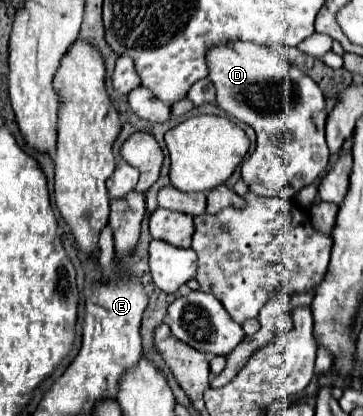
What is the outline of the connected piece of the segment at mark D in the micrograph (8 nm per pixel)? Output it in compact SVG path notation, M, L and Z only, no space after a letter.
M228 40L210 46L206 52L206 64L210 68L208 80L216 88L216 104L240 122L250 124L258 138L254 154L242 164L242 180L258 196L280 196L284 200L292 200L304 186L312 184L328 166L330 154L324 140L324 122L328 112L324 106L322 90L310 76L288 64L276 48L260 46L254 42Z

